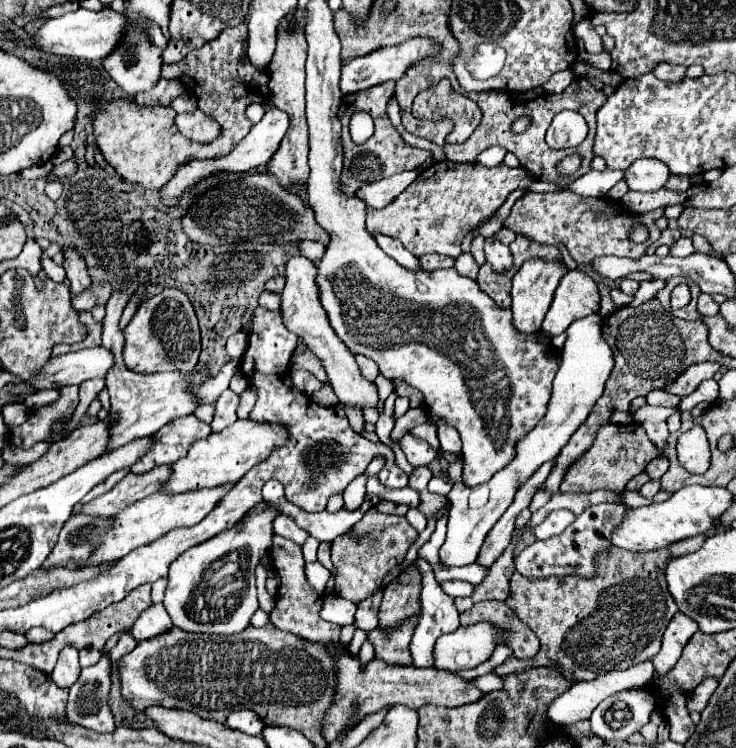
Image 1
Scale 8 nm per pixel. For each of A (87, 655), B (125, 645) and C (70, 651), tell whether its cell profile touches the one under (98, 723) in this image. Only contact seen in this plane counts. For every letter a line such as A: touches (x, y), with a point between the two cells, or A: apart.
A: touches (95, 663)
B: touches (110, 660)
C: touches (77, 679)

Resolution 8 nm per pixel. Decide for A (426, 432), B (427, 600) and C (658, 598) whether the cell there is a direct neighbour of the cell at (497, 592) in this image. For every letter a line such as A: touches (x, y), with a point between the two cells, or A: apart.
A: apart
B: touches (456, 606)
C: touches (509, 586)

